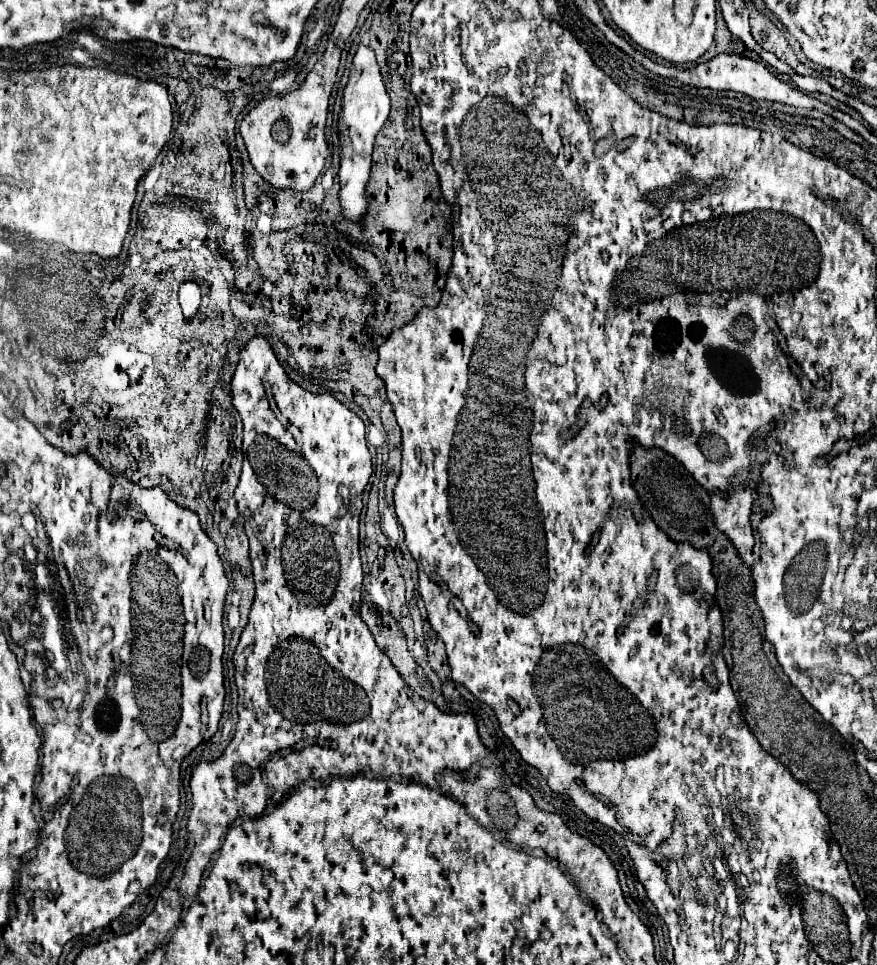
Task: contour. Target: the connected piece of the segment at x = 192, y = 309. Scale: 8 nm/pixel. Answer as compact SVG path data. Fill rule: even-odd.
M184 281L178 289L178 301L184 317L192 317L200 307L200 287L194 281Z

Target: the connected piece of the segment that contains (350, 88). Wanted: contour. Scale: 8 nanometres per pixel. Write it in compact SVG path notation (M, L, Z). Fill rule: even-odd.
M360 44L353 57L349 79L343 90L342 110L338 121L338 137L340 137L340 205L342 215L348 221L360 223L368 213L368 197L366 185L372 169L372 153L376 133L384 127L390 113L390 95L380 75L380 67L374 51Z

